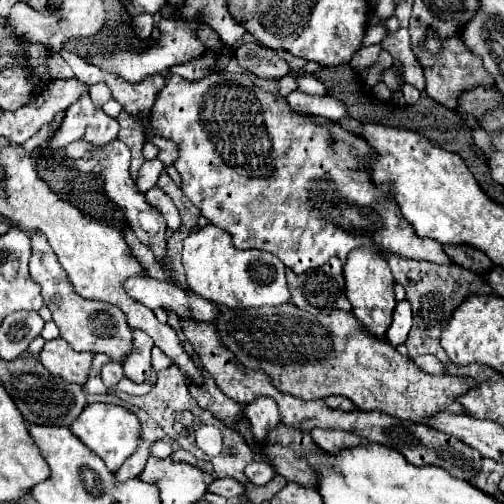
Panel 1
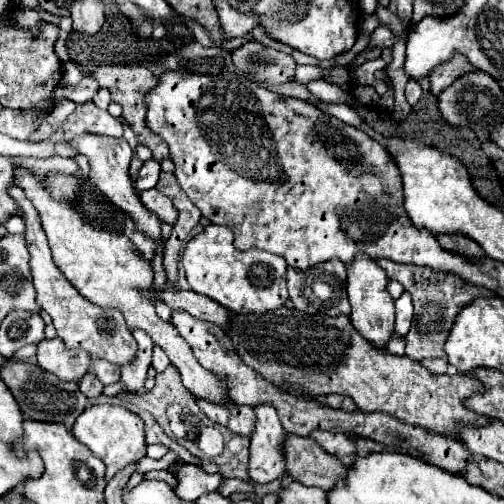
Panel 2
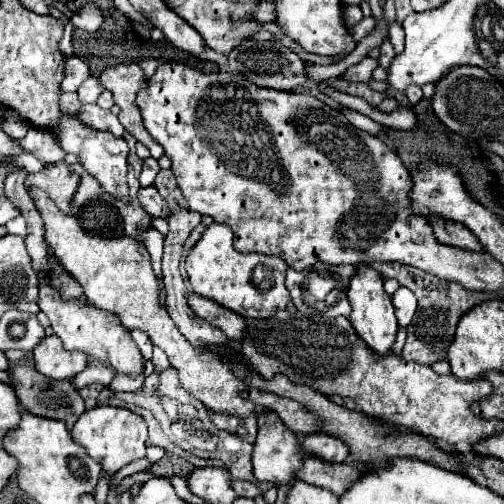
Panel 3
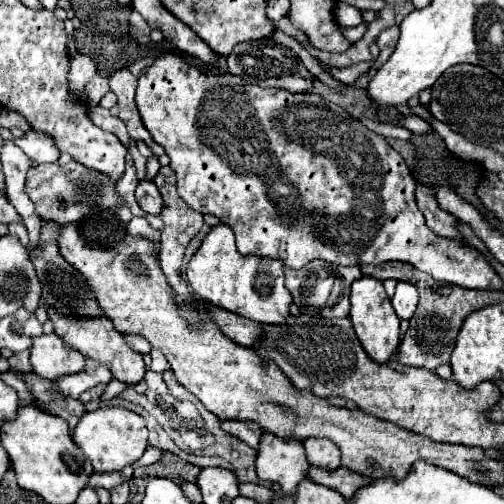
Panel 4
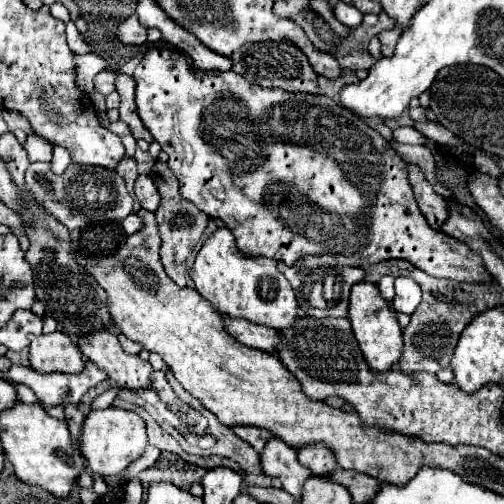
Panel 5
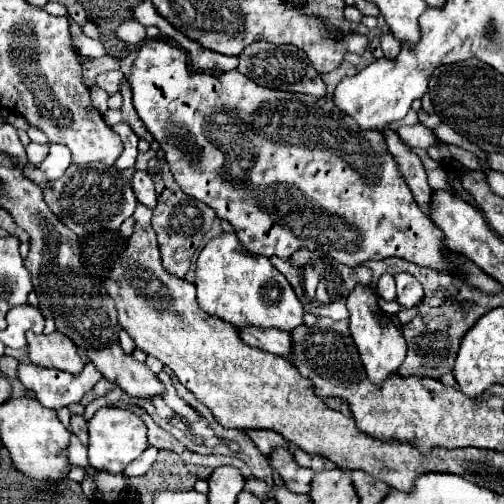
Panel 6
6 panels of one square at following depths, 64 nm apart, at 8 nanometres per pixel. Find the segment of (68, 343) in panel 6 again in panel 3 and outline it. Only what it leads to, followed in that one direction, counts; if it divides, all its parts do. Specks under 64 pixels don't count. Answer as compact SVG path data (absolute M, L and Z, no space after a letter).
M48 336L34 348L34 364L36 370L44 376L56 380L70 380L86 368L88 356L84 352L68 352L62 348L62 340L58 336Z

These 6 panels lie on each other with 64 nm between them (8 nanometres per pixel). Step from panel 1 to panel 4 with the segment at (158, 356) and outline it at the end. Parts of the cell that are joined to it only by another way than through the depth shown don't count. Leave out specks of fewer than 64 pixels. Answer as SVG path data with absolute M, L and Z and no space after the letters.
M152 350L150 352L150 356L152 356L152 370L154 372L164 372L164 370L168 370L168 362L166 362L166 358L164 358L164 354L160 352L160 350Z

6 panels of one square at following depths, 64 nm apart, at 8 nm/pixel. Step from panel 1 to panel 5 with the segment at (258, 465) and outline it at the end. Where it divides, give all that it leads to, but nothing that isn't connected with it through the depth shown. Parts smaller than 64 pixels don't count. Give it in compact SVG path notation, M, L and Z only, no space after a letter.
M272 436L260 454L262 472L270 478L280 478L282 488L296 500L302 496L302 484L312 476L308 468L298 462L296 448L284 444L280 438Z

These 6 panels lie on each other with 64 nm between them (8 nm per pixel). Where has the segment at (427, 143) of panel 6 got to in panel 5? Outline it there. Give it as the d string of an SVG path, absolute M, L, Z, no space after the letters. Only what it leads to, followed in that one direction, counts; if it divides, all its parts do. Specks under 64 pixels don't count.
M412 126L396 128L396 130L392 130L392 136L396 142L404 142L404 144L424 144L424 136L418 130L414 130Z

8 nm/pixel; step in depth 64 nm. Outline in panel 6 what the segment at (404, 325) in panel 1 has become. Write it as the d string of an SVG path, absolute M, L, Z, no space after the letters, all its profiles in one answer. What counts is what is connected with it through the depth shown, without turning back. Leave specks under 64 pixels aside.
M402 272L402 274L396 276L396 292L398 292L396 300L398 300L398 304L402 308L414 308L422 300L420 282L414 276L406 274L406 272Z

